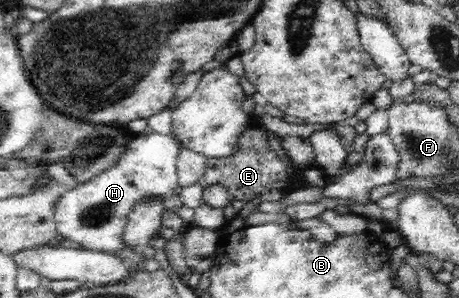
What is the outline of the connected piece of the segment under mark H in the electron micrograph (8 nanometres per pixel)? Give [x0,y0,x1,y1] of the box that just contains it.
[52,130,181,252]

